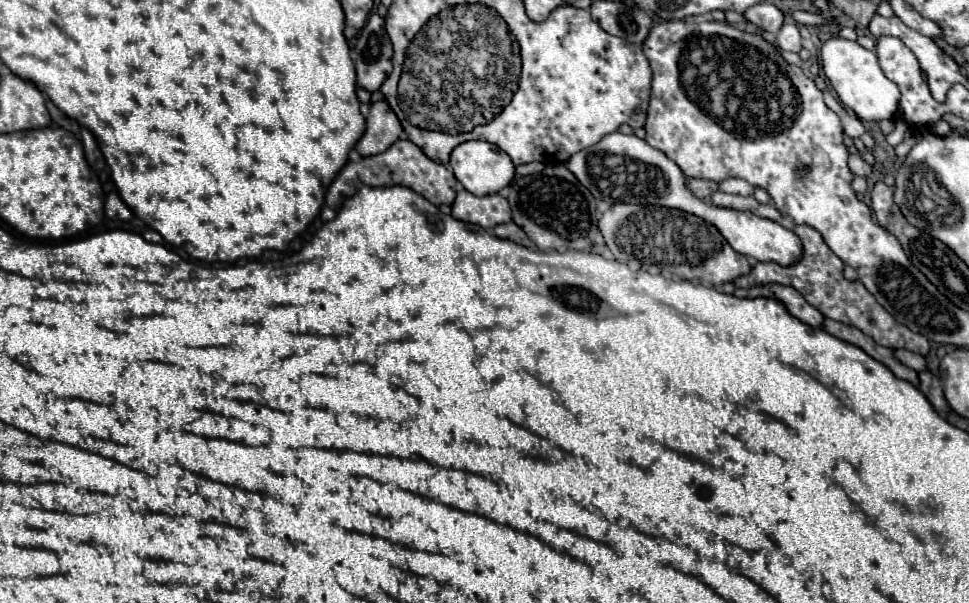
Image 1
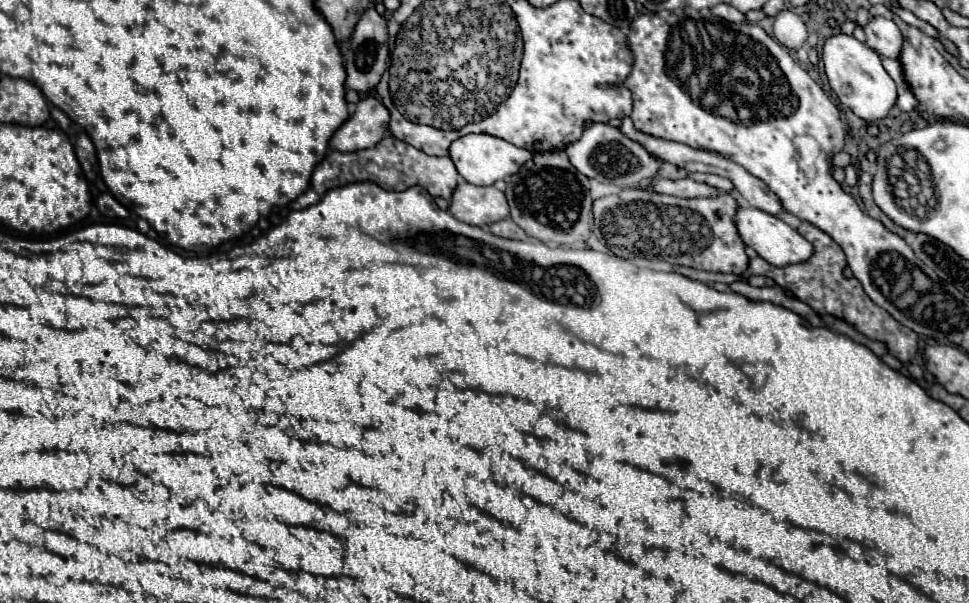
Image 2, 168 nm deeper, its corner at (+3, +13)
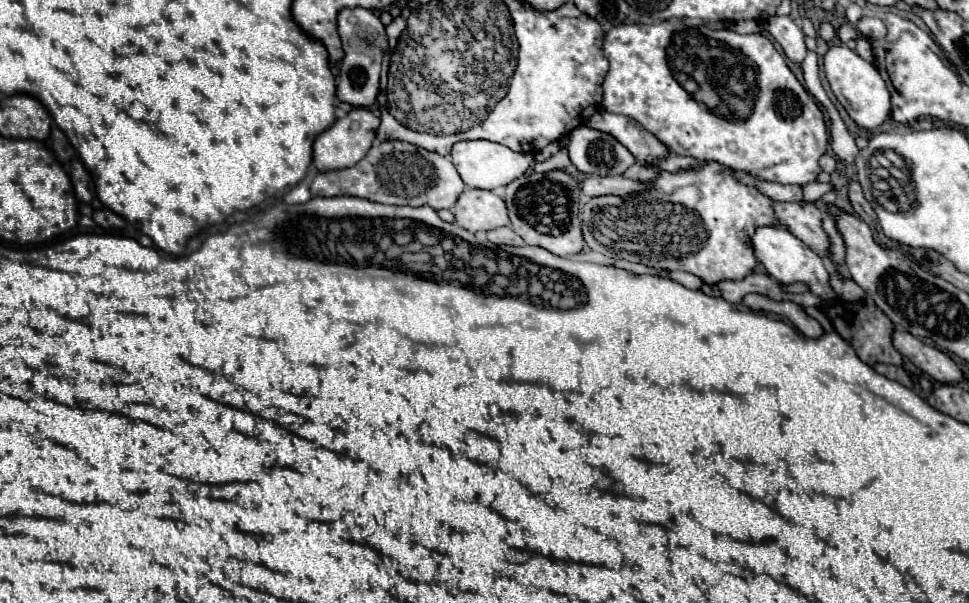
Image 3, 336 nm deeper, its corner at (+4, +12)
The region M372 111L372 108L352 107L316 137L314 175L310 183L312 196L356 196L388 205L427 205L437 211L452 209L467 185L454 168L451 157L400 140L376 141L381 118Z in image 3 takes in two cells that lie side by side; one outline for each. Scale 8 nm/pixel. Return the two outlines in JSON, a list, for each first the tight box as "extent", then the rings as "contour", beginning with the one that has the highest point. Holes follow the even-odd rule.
[{"extent":[313,107,381,171],"contour":[[[352,107],[346,115],[337,117],[333,126],[316,137],[313,144],[313,168],[317,171],[339,170],[354,167],[368,153],[380,127],[381,118],[378,113],[372,114],[372,108]]]},{"extent":[310,141,467,210],"contour":[[[374,141],[364,158],[354,167],[317,171],[310,183],[312,196],[356,196],[388,205],[412,207],[430,206],[434,210],[452,209],[467,187],[450,156],[440,156],[414,144],[394,141]]]}]

